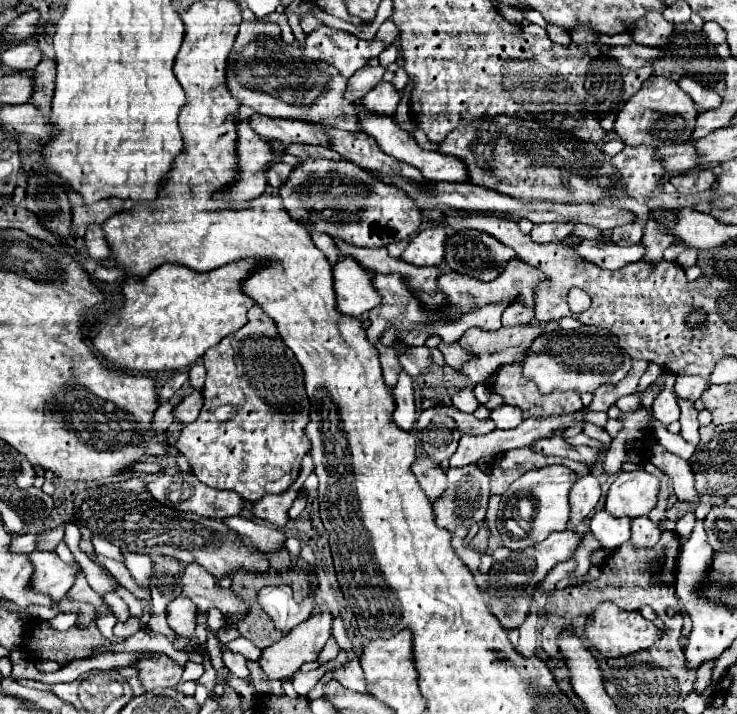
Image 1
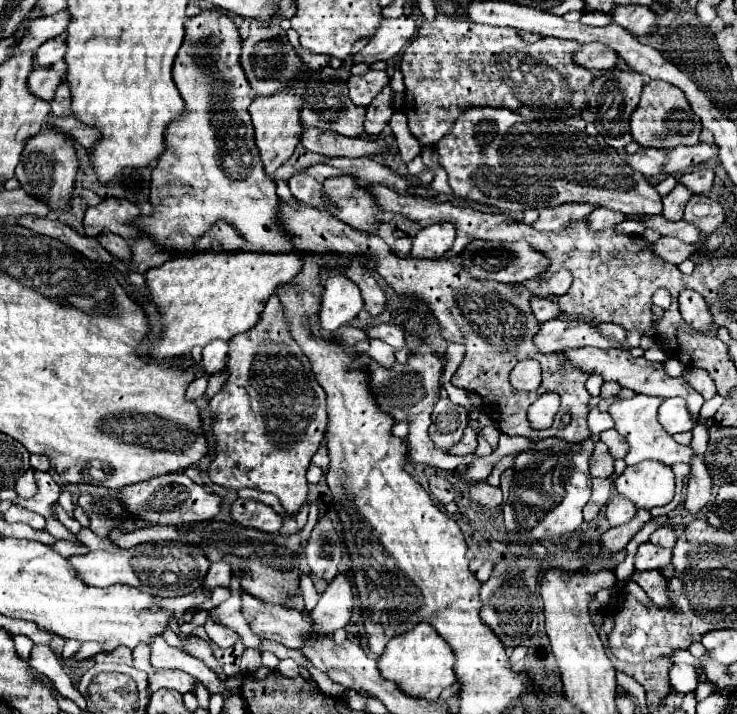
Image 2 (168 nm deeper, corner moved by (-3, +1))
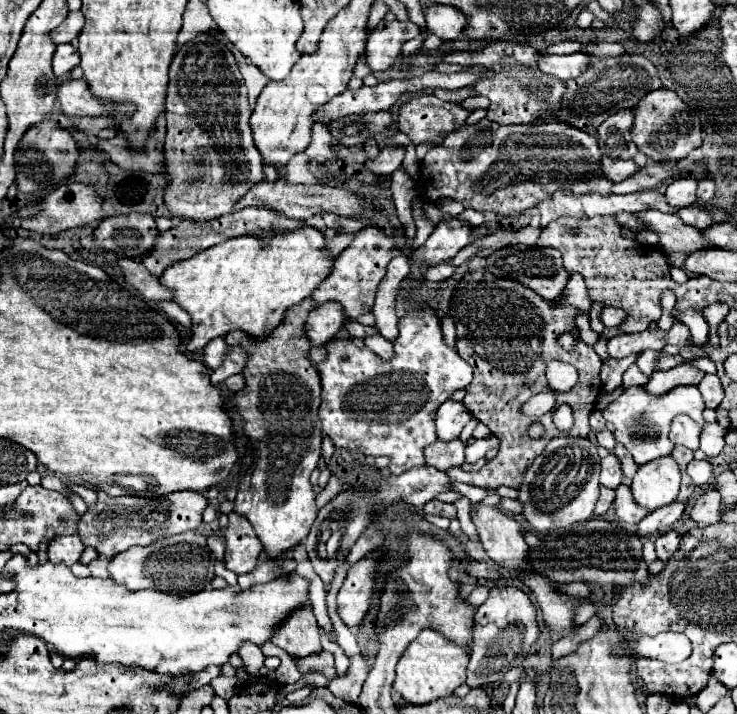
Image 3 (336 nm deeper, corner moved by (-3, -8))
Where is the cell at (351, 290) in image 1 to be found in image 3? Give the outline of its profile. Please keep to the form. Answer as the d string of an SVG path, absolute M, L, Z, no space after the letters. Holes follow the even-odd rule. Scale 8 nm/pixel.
M324 302L316 310L310 312L306 320L306 332L314 346L330 342L344 326L346 314L342 312L342 304Z

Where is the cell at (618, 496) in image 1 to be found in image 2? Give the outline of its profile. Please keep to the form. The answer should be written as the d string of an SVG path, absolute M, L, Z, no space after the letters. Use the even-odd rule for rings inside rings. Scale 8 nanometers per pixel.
M648 459L626 467L616 479L616 489L618 493L632 499L638 509L652 509L672 501L674 473L670 465Z

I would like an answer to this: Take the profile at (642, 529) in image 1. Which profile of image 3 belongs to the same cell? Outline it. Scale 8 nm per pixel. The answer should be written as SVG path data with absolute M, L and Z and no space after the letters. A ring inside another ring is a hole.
M668 530L668 532L664 532L664 534L660 534L658 538L656 538L656 554L658 554L658 558L662 560L662 562L668 562L670 558L672 558L672 554L678 550L678 544L680 544L680 540L682 540L682 536L678 534L678 532L674 532L674 530Z

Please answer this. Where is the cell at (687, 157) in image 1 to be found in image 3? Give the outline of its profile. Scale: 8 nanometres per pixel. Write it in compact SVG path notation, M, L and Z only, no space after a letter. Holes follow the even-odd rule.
M602 156L602 170L604 170L606 178L610 178L614 182L622 182L622 180L630 178L630 174L638 172L638 164L634 160L620 160L620 158Z

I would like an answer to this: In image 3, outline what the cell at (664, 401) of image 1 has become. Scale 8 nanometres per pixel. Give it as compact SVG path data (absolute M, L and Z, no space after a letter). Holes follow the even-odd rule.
M678 414L678 418L674 418L674 422L670 424L670 440L674 444L682 444L690 450L696 450L698 436L700 436L700 426L690 416Z

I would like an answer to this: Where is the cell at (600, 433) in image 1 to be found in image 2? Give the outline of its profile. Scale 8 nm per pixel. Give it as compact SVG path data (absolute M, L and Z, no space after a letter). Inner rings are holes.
M608 429L604 433L600 433L600 441L604 441L610 449L610 455L614 459L624 459L626 453L628 453L628 445L626 445L626 439L622 435L618 435L614 429Z

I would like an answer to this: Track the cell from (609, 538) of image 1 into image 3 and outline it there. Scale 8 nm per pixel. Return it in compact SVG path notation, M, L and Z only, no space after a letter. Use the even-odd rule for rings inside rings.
M620 484L620 486L616 488L614 512L616 512L616 516L618 516L618 520L620 520L622 524L630 524L630 526L638 524L638 522L648 514L648 510L640 508L640 506L634 502L634 498L632 498L632 494L630 494L630 488L624 486L624 484Z

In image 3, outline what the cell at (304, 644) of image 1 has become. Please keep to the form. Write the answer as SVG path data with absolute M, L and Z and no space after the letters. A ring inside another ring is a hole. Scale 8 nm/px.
M368 554L348 570L344 584L338 590L336 596L338 616L348 628L358 626L366 610L370 608L372 594L376 590L374 572L376 572L376 554Z

